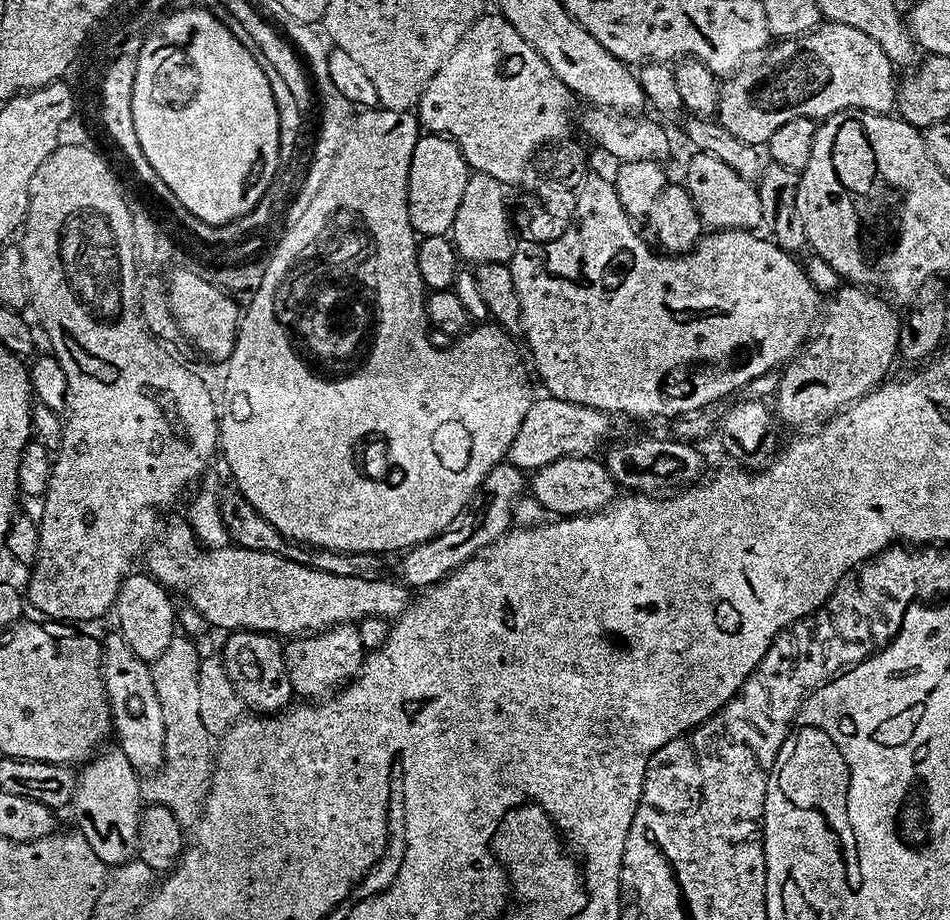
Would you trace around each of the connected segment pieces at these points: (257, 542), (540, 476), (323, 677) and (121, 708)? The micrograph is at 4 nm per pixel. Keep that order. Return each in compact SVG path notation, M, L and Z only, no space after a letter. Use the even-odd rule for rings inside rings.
M239 494L228 497L225 495L220 502L220 513L224 519L224 524L228 527L229 537L241 548L262 550L263 552L279 552L287 560L296 560L300 564L309 564L311 568L317 568L330 574L342 574L343 576L367 576L373 571L371 568L376 568L380 564L381 557L376 554L336 552L333 548L313 550L311 547L301 546L296 542L286 543L285 536L274 526L270 526L270 522L266 522L266 518L262 518L262 514L258 514L258 510L254 510L254 506L250 506L250 502Z
M562 456L535 469L530 476L530 495L538 500L545 513L560 518L596 512L608 505L617 492L618 485L606 466L592 456Z
M356 622L333 624L331 628L289 639L284 644L286 674L290 674L293 693L300 698L327 697L360 671L365 655L362 634L358 634Z
M112 630L108 637L103 637L102 651L100 653L101 677L104 680L104 693L108 699L108 705L112 711L112 728L114 729L115 743L130 758L130 762L137 770L144 768L159 769L164 762L164 738L166 730L162 722L162 705L158 703L158 690L154 690L154 678L149 661L138 658L130 646L120 636L119 631Z

